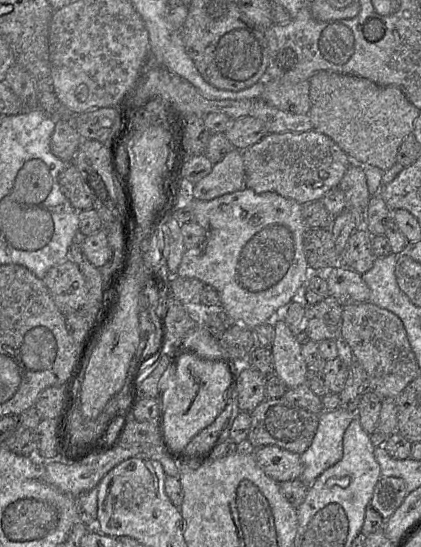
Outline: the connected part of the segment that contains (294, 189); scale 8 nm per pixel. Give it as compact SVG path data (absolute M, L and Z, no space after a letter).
M314 129L268 133L243 150L242 155L246 171L245 187L256 193L276 192L300 204L320 200L326 192L339 185L353 163L330 137Z

